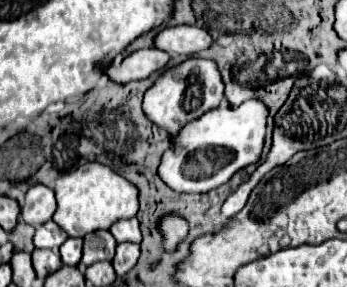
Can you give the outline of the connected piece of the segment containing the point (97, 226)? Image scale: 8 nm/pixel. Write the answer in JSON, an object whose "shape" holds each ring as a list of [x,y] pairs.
{"shape":[[[86,162],[72,172],[66,172],[56,180],[54,186],[58,210],[54,214],[54,222],[68,232],[68,236],[84,238],[96,230],[108,230],[114,222],[122,218],[132,218],[138,214],[138,188],[122,178],[118,172],[110,170],[110,166],[102,166],[100,162]]]}

